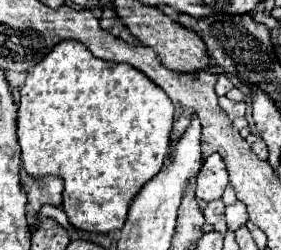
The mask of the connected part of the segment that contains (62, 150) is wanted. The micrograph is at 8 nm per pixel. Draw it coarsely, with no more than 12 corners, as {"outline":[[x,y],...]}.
{"outline":[[58,43],[20,91],[22,167],[110,233],[162,169],[172,107]]}

